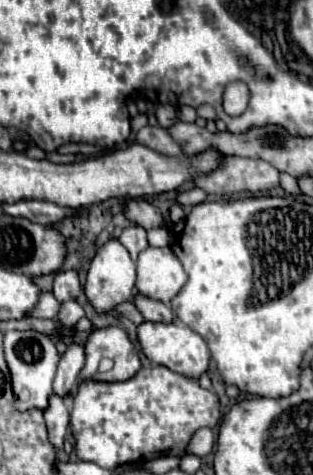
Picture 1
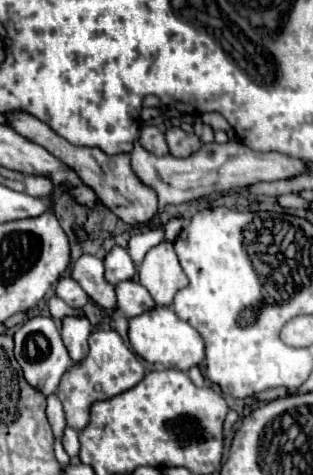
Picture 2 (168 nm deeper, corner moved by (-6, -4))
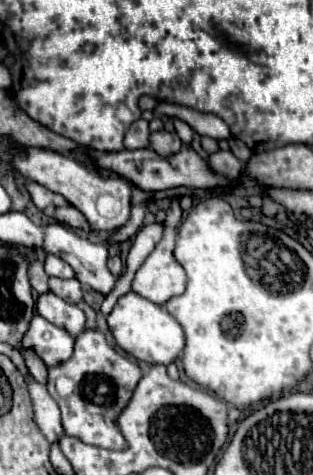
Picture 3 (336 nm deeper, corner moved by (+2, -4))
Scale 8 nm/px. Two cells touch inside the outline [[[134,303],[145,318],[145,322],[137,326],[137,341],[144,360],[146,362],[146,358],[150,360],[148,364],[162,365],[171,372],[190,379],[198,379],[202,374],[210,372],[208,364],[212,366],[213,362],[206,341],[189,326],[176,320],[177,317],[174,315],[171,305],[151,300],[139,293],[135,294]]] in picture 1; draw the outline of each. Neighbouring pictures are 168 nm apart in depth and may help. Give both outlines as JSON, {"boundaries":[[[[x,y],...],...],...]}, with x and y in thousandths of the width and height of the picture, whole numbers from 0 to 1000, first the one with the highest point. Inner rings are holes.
{"boundaries":[[[[435,617],[428,638],[441,653],[454,657],[463,676],[543,682],[565,672],[550,655],[546,642],[524,640],[505,632],[482,632],[482,627],[466,627],[466,623]]],[[[559,674],[543,682],[514,682],[463,676],[438,686],[438,718],[450,731],[447,741],[473,766],[518,768],[546,783],[588,792],[588,796],[633,798],[645,787],[671,783],[665,766],[681,766],[671,737],[658,718],[639,703],[620,699],[594,682]]]]}

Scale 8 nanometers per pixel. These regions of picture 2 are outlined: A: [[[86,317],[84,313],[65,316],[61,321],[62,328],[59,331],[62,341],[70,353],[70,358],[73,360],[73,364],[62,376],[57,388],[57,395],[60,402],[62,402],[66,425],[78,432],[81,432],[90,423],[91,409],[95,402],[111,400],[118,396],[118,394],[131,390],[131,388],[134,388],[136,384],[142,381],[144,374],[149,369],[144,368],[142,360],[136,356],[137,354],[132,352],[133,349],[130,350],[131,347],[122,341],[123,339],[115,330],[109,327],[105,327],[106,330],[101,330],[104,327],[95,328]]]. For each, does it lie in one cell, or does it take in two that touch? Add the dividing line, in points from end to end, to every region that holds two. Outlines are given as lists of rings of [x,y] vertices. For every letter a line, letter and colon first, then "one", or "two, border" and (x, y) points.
A: two, border (95, 328), (87, 337), (87, 353), (78, 361), (73, 362)

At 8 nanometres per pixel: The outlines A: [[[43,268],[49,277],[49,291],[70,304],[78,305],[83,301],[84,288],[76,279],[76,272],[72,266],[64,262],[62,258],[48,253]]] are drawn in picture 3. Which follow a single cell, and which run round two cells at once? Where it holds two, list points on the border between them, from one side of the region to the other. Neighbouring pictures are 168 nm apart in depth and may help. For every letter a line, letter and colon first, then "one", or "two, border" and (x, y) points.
A: two, border (49, 277), (62, 277), (75, 279)

